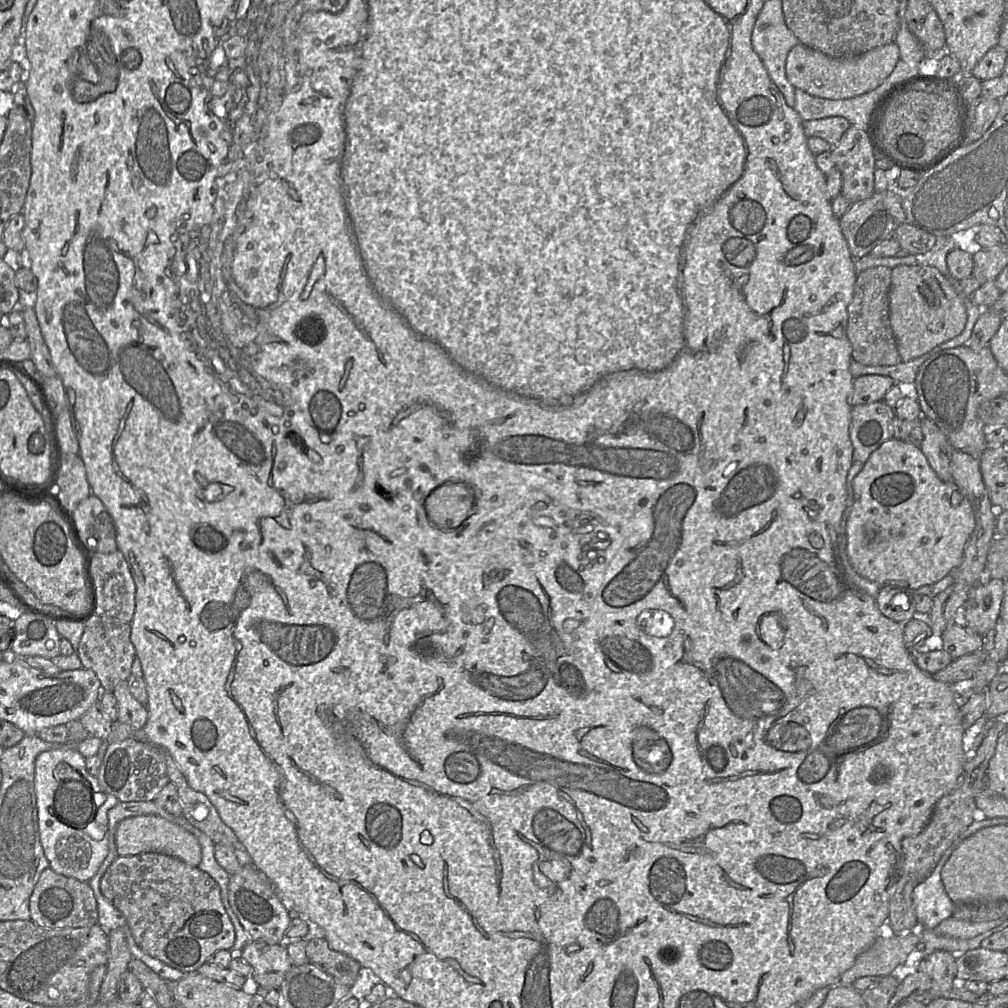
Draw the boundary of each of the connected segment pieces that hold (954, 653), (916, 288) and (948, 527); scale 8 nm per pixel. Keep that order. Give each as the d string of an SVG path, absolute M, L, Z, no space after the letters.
M957 622L950 624L940 636L943 650L951 656L952 660L981 650L983 647L983 636Z
M921 264L892 269L889 316L901 362L913 360L958 336L967 319L964 303L949 281L937 268Z
M891 437L872 452L868 460L863 464L861 471L852 482L854 502L846 523L845 548L849 565L862 577L875 582L879 588L899 587L916 591L923 586L931 586L942 578L951 574L961 563L964 548L975 528L975 518L972 506L967 497L953 482L942 481L931 468L927 458L919 447Z

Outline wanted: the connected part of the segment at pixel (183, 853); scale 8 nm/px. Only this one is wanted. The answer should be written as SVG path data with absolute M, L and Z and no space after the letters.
M139 815L121 820L116 829L116 846L120 856L155 852L175 857L193 867L197 867L202 860L202 851L196 836L156 815Z

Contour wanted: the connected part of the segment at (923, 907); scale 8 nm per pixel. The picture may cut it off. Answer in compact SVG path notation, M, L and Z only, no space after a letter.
M956 839L954 844L945 851L934 871L919 882L912 891L919 928L934 929L941 921L953 915L955 904L945 891L941 870L957 845Z

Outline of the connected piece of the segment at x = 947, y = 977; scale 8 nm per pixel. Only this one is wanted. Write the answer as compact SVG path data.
M935 951L929 955L927 955L925 958L923 958L922 960L920 960L918 965L915 965L915 967L917 966L916 969L918 969L919 971L923 972L924 974L926 974L930 981L931 981L931 989L924 994L922 997L920 997L919 999L915 999L915 1000L921 1000L923 1001L925 1004L933 999L936 998L941 998L941 994L951 990L954 987L954 979L956 978L956 973L957 973L957 968L956 968L956 956L953 955L952 953L946 952L946 951Z

